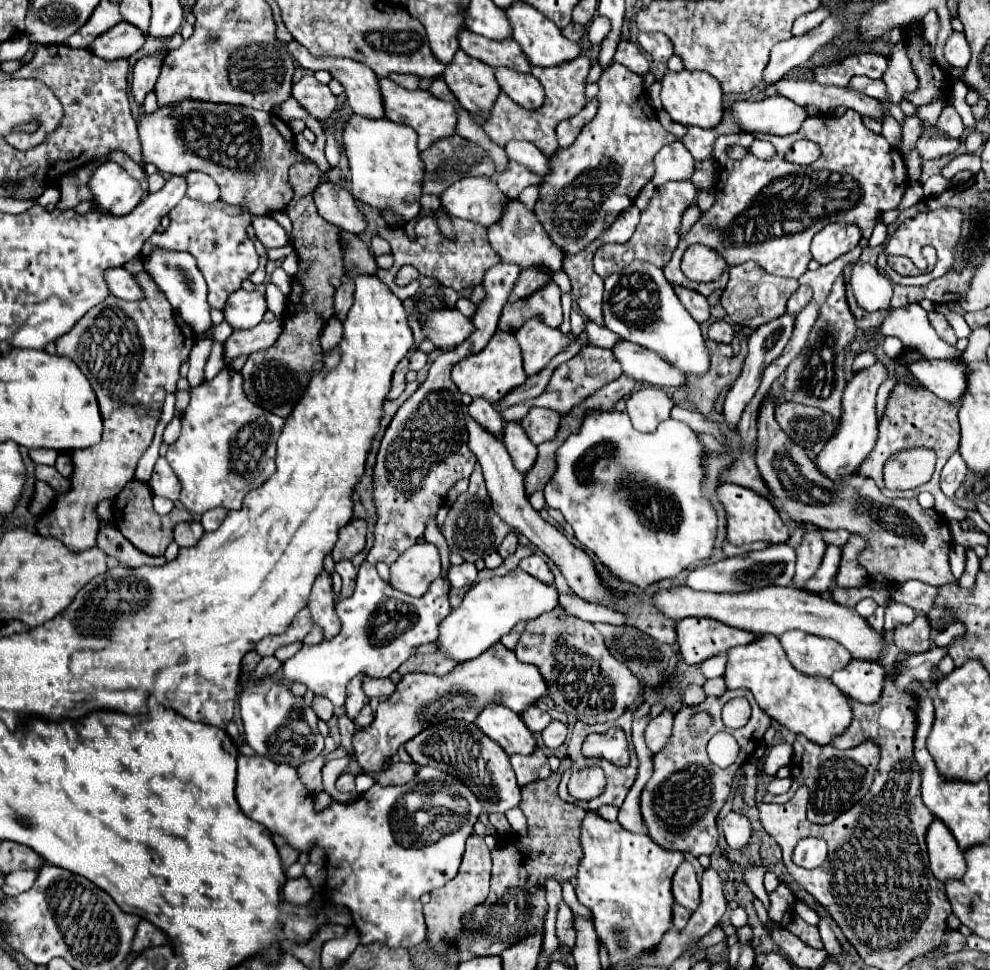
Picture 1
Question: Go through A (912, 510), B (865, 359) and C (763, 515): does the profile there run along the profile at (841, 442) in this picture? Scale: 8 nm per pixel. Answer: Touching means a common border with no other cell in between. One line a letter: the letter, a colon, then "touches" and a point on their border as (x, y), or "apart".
A: touches (828, 476)
B: touches (865, 367)
C: apart

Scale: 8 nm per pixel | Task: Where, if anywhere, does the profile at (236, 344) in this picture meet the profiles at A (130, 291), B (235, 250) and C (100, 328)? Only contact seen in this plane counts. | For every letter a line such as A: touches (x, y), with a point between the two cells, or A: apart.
A: apart
B: apart
C: apart

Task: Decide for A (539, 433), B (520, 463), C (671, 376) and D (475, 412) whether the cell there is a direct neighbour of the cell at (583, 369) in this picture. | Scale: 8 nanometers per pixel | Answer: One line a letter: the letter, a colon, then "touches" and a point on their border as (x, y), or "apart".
A: touches (542, 407)
B: touches (512, 421)
C: touches (617, 361)
D: touches (500, 416)

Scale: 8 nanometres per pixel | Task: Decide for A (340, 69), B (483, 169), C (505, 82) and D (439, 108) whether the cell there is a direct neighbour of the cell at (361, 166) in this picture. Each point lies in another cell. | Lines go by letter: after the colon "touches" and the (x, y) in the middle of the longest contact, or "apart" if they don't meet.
A: touches (368, 116)
B: touches (424, 171)
C: apart
D: touches (410, 127)

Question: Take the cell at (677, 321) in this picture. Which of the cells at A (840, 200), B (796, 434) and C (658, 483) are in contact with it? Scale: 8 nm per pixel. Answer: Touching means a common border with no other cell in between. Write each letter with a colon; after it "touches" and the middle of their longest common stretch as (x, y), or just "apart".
A: touches (666, 278)
B: apart
C: apart

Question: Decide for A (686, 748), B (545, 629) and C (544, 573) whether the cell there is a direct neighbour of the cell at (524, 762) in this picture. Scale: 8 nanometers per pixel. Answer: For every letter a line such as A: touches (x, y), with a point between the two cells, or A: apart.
A: apart
B: apart
C: apart

